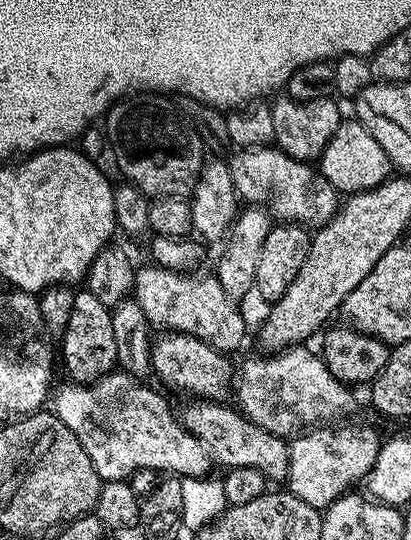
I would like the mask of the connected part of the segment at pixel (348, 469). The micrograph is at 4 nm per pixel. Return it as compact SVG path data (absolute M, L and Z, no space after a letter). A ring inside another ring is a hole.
M345 422L337 426L313 426L308 430L302 431L300 434L292 437L288 441L289 446L289 475L287 477L287 488L288 491L294 492L299 498L303 498L303 502L307 502L307 506L315 506L318 510L324 510L329 507L330 504L336 502L338 498L343 495L346 495L350 491L349 488L353 483L364 481L365 476L371 470L371 466L375 466L375 458L379 454L379 450L381 449L381 445L383 443L382 437L377 437L377 432L373 428L368 428L365 424L349 424L353 422Z

